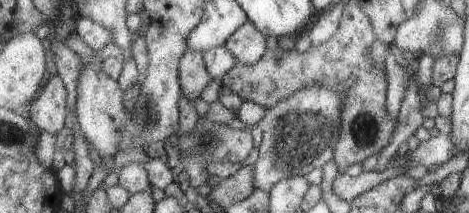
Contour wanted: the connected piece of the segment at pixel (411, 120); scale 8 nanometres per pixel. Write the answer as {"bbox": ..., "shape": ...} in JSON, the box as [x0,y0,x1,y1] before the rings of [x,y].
{"bbox":[374,80,424,171],"shape":[[[412,80],[410,84],[410,90],[408,90],[408,96],[404,101],[400,120],[398,120],[398,128],[396,128],[396,134],[390,142],[390,146],[386,146],[379,154],[378,163],[374,171],[381,171],[386,169],[388,162],[396,157],[396,152],[400,148],[401,144],[408,142],[411,136],[416,134],[416,131],[424,126],[424,114],[422,114],[422,98],[419,94],[419,87],[416,80]]]}

